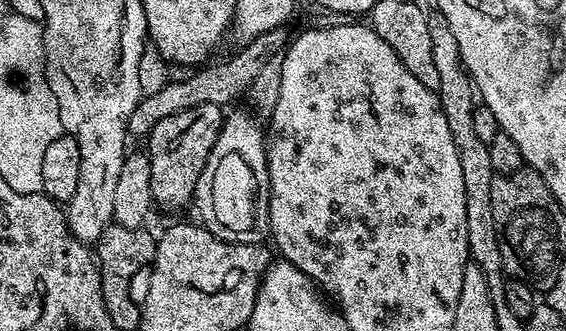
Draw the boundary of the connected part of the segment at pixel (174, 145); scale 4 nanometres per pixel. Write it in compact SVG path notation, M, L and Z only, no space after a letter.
M205 103L197 107L189 107L185 111L177 111L169 115L169 119L161 119L161 123L157 123L157 127L153 127L153 131L147 134L145 152L151 168L151 200L158 208L160 205L163 209L179 209L182 205L192 204L197 179L213 151L213 143L217 143L224 120L225 113L220 106Z

